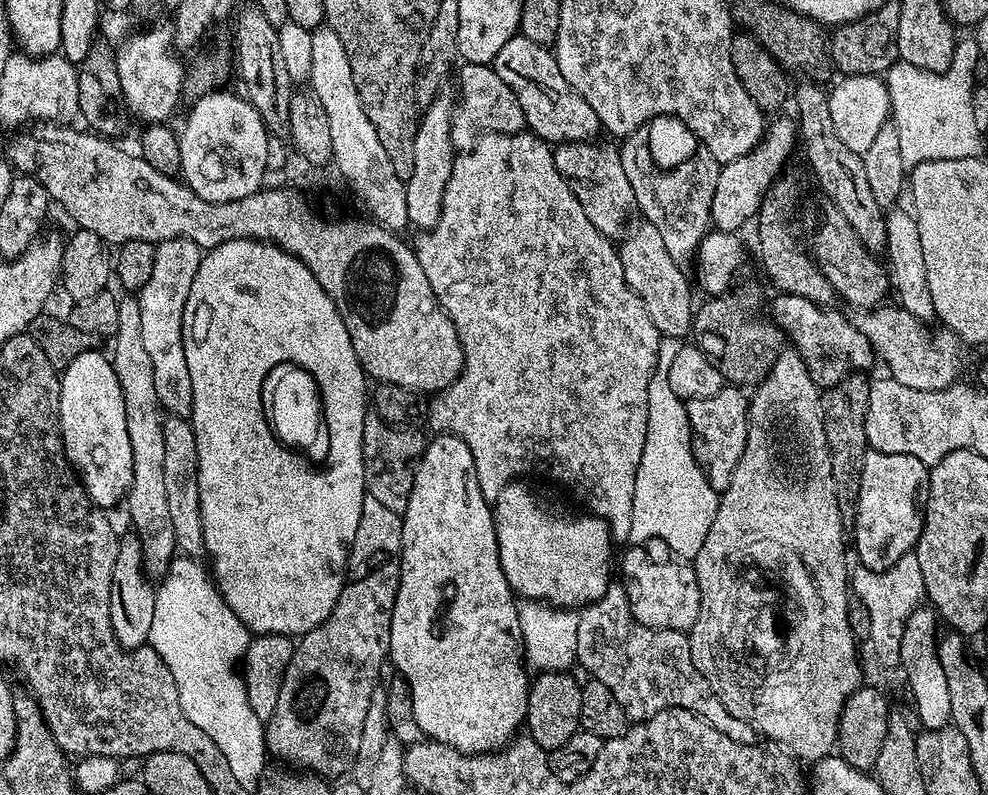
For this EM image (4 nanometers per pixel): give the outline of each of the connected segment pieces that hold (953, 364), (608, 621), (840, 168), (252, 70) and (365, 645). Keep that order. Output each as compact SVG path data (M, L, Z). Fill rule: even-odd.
M877 306L871 310L864 310L859 313L858 326L862 330L862 334L866 334L866 338L870 342L870 346L876 352L879 363L888 367L887 375L891 379L902 382L902 386L910 386L914 390L926 390L927 392L937 392L943 388L950 387L951 384L957 383L960 372L960 352L956 349L958 345L957 337L948 334L945 340L936 336L932 340L932 336L928 333L929 325L925 321L919 320L914 314L907 312L905 308L899 306Z
M613 582L593 604L579 609L578 650L576 659L579 667L588 671L591 679L602 682L610 694L618 698L618 706L626 710L629 721L649 720L667 708L690 710L702 717L714 730L734 738L734 742L755 744L758 733L752 724L730 714L726 706L714 694L710 682L694 666L688 632L662 630L642 626L630 610L623 583Z
M800 82L804 84L795 85L794 88L794 104L796 100L796 112L795 115L798 117L798 140L802 145L802 152L804 148L804 156L808 159L808 164L812 167L812 172L816 175L816 180L821 184L823 195L827 196L828 199L834 202L834 206L838 206L838 210L842 210L842 214L846 214L846 222L850 222L850 226L854 226L854 234L858 234L858 238L862 238L862 242L867 246L868 249L873 252L873 254L879 253L881 249L884 248L884 243L886 242L886 212L885 209L882 209L878 206L878 202L874 202L874 193L870 190L870 181L866 178L866 166L864 165L863 155L854 150L850 150L850 146L846 146L842 143L842 138L838 138L838 130L834 130L834 121L830 119L830 102L828 101L828 92L825 91L819 83L816 82Z
M249 6L244 8L236 16L236 60L234 56L234 72L240 75L240 84L243 95L258 110L258 118L266 126L266 130L273 137L287 137L290 126L290 98L294 95L294 85L290 78L290 70L286 70L286 61L282 59L280 47L278 47L278 30L266 22L266 14L262 14L259 8Z
M399 563L384 564L381 568L373 567L362 578L349 579L345 583L338 602L334 602L334 610L330 610L328 617L314 630L310 630L305 636L299 637L294 654L290 658L290 666L286 666L286 674L282 678L282 690L278 694L278 706L274 714L266 722L264 729L264 742L269 753L277 756L277 761L288 766L295 766L300 770L307 770L325 778L344 778L349 775L358 758L358 746L362 746L362 730L366 726L366 714L370 710L370 702L374 690L381 683L380 667L389 659L388 647L390 646L390 622L394 614L394 602L398 598L398 586L400 585Z

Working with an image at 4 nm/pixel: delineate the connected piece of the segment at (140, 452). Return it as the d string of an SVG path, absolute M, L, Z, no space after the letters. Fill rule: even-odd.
M136 298L120 300L118 306L118 330L111 341L110 359L114 374L118 374L118 386L122 386L122 402L126 402L126 434L130 434L132 455L132 484L128 488L126 505L132 519L134 534L140 539L144 575L163 578L168 575L178 549L174 538L174 526L170 523L170 510L166 503L166 482L162 479L162 465L166 462L166 450L162 439L165 411L160 407L158 390L154 390L154 366L142 343L142 310Z

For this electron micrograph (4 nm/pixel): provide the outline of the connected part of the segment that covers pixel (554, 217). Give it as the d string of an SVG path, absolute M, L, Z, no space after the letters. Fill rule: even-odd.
M531 131L489 132L477 140L469 152L457 155L452 162L450 178L442 194L440 217L431 230L424 230L414 240L414 251L426 278L430 282L438 302L454 322L458 330L460 345L464 351L464 365L460 377L448 388L442 388L430 400L432 420L445 424L451 435L462 438L474 454L474 466L478 470L478 486L490 502L495 502L502 490L532 468L535 460L552 464L548 472L560 484L573 480L572 492L588 507L587 511L604 520L613 541L628 540L630 518L634 510L634 478L642 462L642 446L646 446L646 418L648 417L648 387L650 378L656 373L656 355L661 336L687 337L692 331L692 288L684 277L685 269L670 258L670 250L662 242L662 234L647 222L633 223L619 241L620 256L609 237L603 236L586 218L578 198L570 190L568 180L554 166L553 149Z

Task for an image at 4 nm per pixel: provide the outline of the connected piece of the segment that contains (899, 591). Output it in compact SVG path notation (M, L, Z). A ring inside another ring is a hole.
M915 551L898 558L894 566L884 571L870 570L858 564L850 572L850 588L853 595L860 598L868 616L870 642L879 662L884 666L899 667L901 660L902 633L907 618L925 599L925 582Z

